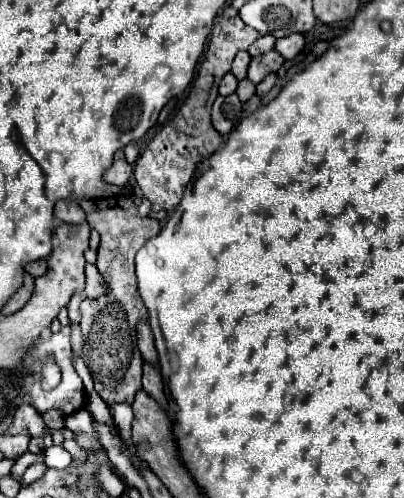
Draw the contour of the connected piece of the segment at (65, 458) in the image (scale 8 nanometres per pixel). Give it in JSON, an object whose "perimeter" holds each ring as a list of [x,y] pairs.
{"perimeter":[[[51,446],[51,448],[45,448],[43,450],[45,454],[45,464],[49,468],[57,468],[57,470],[65,470],[65,466],[71,464],[71,454],[63,448],[63,446]]]}

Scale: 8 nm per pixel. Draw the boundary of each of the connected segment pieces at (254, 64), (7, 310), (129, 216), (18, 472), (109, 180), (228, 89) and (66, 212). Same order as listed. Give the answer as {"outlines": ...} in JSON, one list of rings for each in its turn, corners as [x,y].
{"outlines":[[[[271,50],[271,52],[267,52],[267,54],[259,54],[259,56],[255,56],[255,58],[251,60],[247,78],[249,78],[253,84],[259,84],[267,74],[277,72],[283,62],[285,62],[285,60],[281,58],[281,54],[277,54],[277,50]]],[[[25,272],[25,282],[23,282],[23,286],[9,298],[9,302],[3,306],[3,314],[13,314],[13,312],[17,312],[21,306],[25,306],[25,302],[29,300],[29,294],[33,292],[33,276],[31,274],[27,274]]],[[[113,196],[113,198],[99,198],[89,200],[89,226],[93,226],[101,234],[101,244],[97,252],[97,268],[101,276],[105,278],[109,292],[95,298],[95,300],[83,300],[81,302],[81,330],[85,336],[81,356],[85,356],[85,364],[93,376],[95,392],[107,402],[133,402],[135,394],[141,390],[141,376],[143,376],[143,358],[137,350],[137,324],[147,320],[147,310],[141,302],[141,296],[137,292],[137,276],[135,276],[135,254],[147,242],[161,230],[161,222],[153,218],[141,218],[137,214],[137,208],[141,204],[141,198],[131,196]]],[[[25,453],[23,456],[18,458],[11,469],[11,475],[13,478],[19,481],[22,477],[25,470],[28,466],[34,463],[44,463],[44,458],[42,453],[39,454],[32,454],[32,453]]],[[[117,150],[111,168],[103,174],[103,182],[105,184],[113,184],[113,186],[125,186],[129,176],[131,176],[131,172],[133,172],[133,166],[125,162],[123,150]]],[[[229,72],[229,74],[223,76],[223,80],[221,80],[221,84],[219,84],[219,94],[221,94],[221,96],[229,96],[229,94],[233,94],[235,90],[237,90],[237,78]]],[[[59,200],[55,204],[55,216],[67,224],[83,224],[85,212],[77,204],[77,200]]]]}

